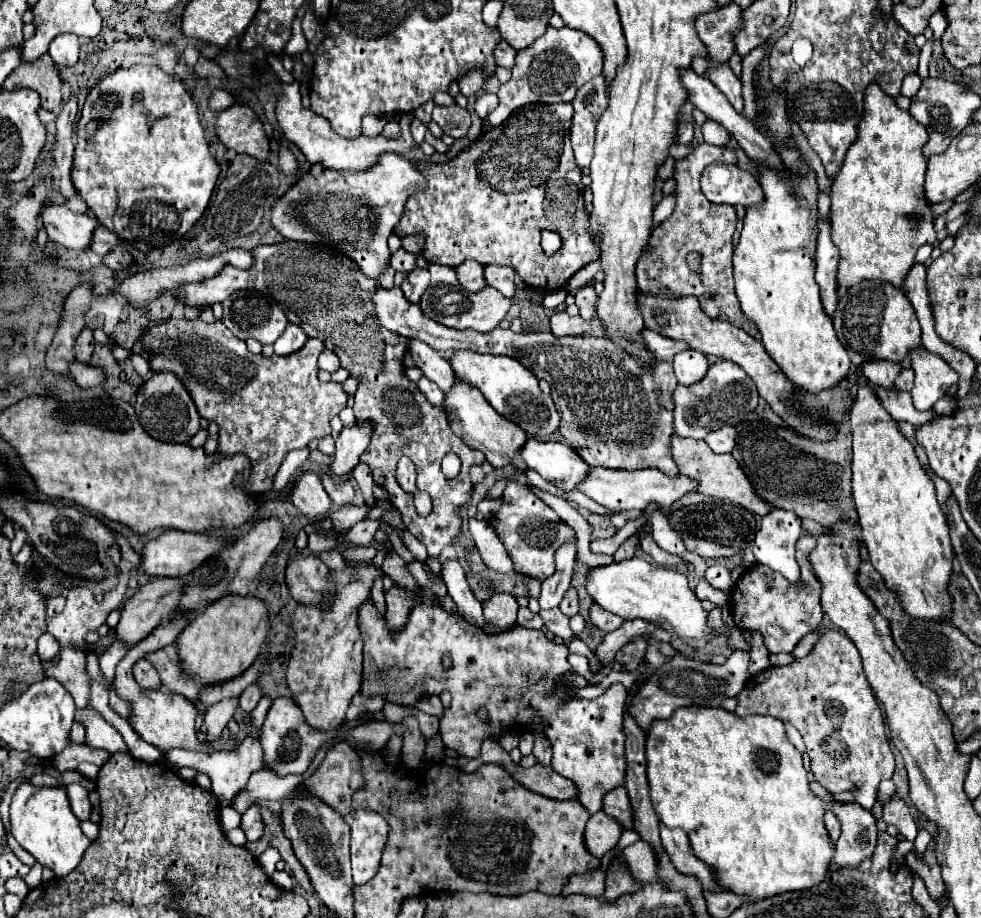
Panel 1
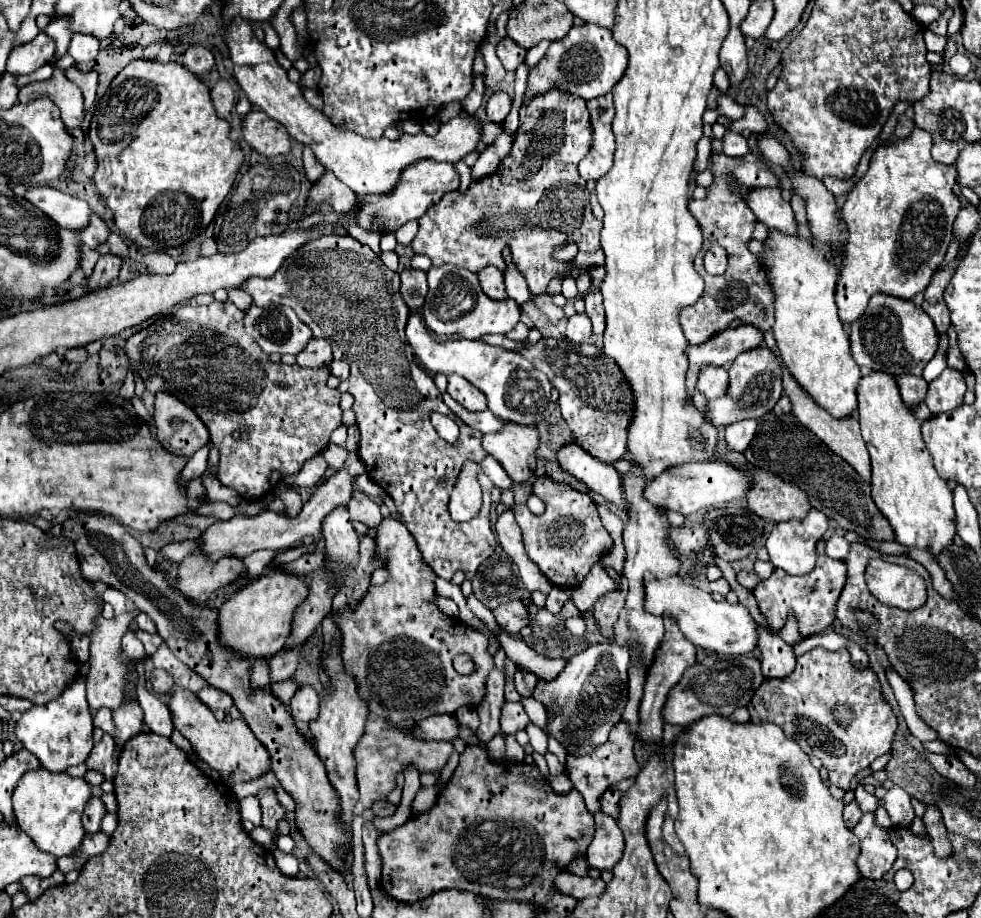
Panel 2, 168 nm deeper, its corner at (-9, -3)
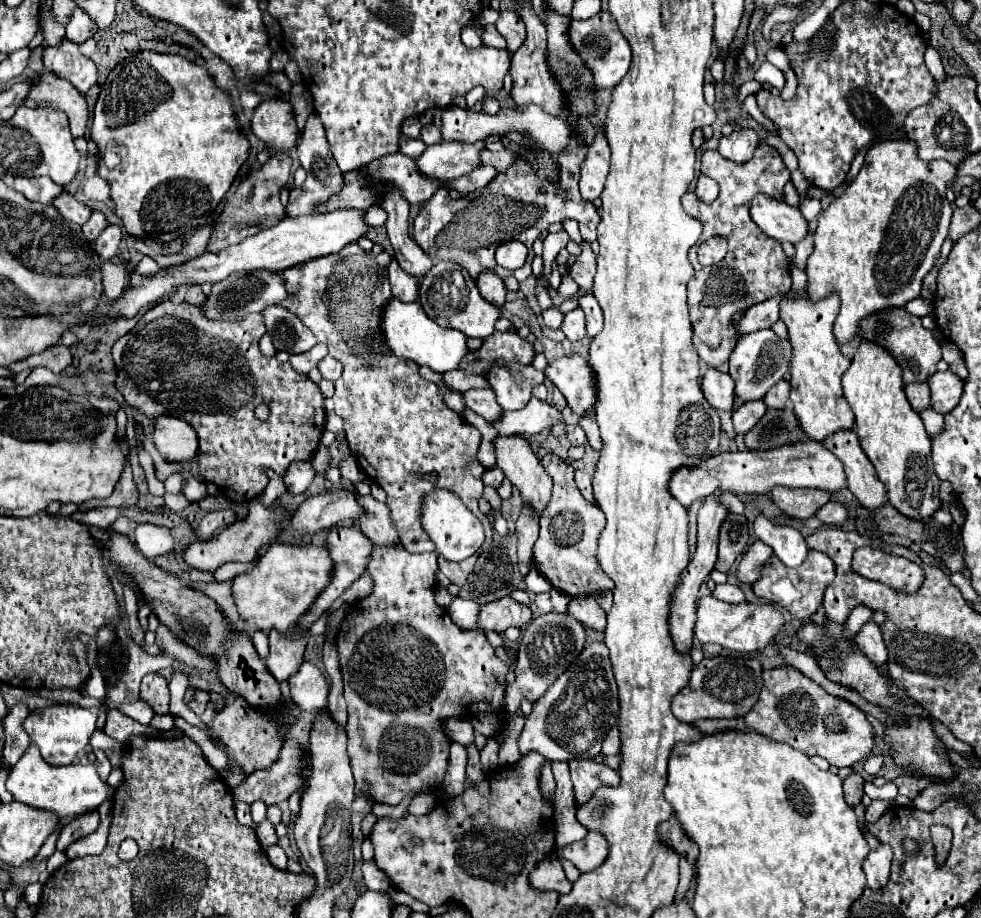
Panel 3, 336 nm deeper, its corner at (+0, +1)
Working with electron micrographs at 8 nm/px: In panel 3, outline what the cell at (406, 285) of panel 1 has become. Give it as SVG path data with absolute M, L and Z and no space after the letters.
M395 259L389 265L389 281L393 297L401 301L417 301L417 279L409 277Z

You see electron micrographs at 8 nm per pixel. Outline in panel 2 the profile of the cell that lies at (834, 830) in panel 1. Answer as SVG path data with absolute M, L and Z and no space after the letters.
M856 801L844 807L844 823L848 825L848 829L854 829L854 825L860 821L860 817L862 817L862 811L856 805Z

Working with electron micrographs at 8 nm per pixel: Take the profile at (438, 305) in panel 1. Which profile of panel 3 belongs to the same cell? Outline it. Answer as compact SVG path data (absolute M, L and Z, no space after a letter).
M437 263L435 267L431 267L421 285L419 303L437 325L459 329L461 333L465 333L465 337L489 337L495 331L495 321L501 317L501 309L481 297L469 273L461 267L457 269L457 265L451 263Z

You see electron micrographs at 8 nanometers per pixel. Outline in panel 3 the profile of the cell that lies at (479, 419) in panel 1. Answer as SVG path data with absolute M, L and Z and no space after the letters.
M497 437L497 467L519 489L523 503L531 505L533 513L541 517L551 501L551 477L543 469L537 455L531 451L525 437Z

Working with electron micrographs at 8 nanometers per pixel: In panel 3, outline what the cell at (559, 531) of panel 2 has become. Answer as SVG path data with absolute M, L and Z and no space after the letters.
M543 455L541 459L547 473L553 477L553 497L541 515L541 533L535 543L535 567L543 577L569 597L577 595L597 595L601 591L611 591L613 581L603 573L597 563L597 539L605 527L605 513L597 503L587 501L573 479L573 467L557 455Z

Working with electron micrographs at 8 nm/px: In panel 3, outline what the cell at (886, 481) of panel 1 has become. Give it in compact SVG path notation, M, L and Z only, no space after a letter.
M863 339L855 351L851 367L843 375L843 393L855 413L855 433L859 437L859 443L865 455L869 457L869 461L875 465L877 477L887 485L889 503L905 517L931 519L931 515L941 507L939 477L935 477L935 469L931 461L931 437L927 435L919 413L913 411L907 401L903 369L895 361L895 357L891 357L891 353L885 353L881 345Z

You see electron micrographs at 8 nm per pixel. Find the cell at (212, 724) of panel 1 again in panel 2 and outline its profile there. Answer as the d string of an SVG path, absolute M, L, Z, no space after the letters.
M260 659L260 661L254 661L254 669L252 669L252 677L250 677L250 687L262 689L264 685L268 685L268 665L266 665L266 659Z

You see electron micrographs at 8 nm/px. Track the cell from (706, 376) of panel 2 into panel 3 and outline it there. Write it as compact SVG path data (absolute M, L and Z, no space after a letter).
M709 369L703 375L703 393L705 399L721 411L733 413L735 411L735 381L731 379L729 373L717 371L717 369Z

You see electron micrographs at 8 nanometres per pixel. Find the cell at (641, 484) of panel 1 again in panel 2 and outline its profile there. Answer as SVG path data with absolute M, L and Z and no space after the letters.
M684 463L674 465L672 469L660 473L660 477L652 477L644 489L644 497L652 501L652 505L660 505L660 509L678 511L682 515L696 513L710 505L724 505L732 499L742 499L750 487L750 479L740 471L726 463Z

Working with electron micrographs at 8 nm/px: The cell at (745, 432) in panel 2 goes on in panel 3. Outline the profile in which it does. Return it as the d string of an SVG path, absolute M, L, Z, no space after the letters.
M759 399L759 401L747 401L743 403L735 413L733 413L733 425L735 425L735 431L737 433L747 433L751 431L751 427L763 417L763 413L767 411L765 403Z

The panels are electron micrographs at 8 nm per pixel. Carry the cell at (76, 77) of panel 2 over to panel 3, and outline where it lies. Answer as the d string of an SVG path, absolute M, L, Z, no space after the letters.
M63 37L57 47L43 49L43 63L45 71L67 79L81 93L87 93L97 83L95 63L85 57L73 41L67 41L67 37Z

